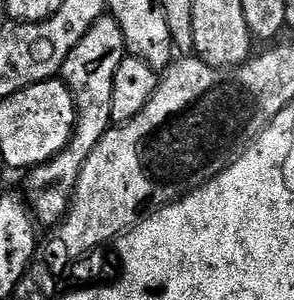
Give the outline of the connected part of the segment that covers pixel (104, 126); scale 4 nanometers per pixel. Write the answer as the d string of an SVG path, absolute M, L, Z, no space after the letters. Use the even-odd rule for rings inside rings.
M104 16L95 21L93 28L89 28L89 32L85 32L85 36L77 44L77 48L73 48L65 60L61 71L61 80L71 89L71 95L75 98L75 108L77 111L75 133L71 135L71 142L68 146L56 158L52 158L50 162L44 162L42 166L34 167L26 175L26 178L28 178L25 197L28 205L31 207L31 213L40 227L47 226L46 228L54 228L62 222L64 216L67 214L67 209L71 207L71 194L75 190L75 182L79 179L79 173L89 156L89 152L93 152L93 148L97 148L101 136L105 136L113 125L111 120L111 109L113 108L113 76L117 72L121 60L125 57L126 49L127 41L123 39L121 24L116 18Z

